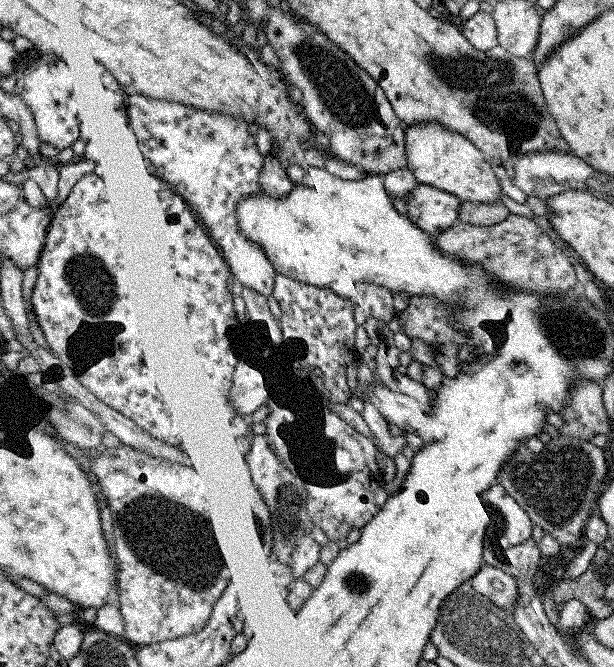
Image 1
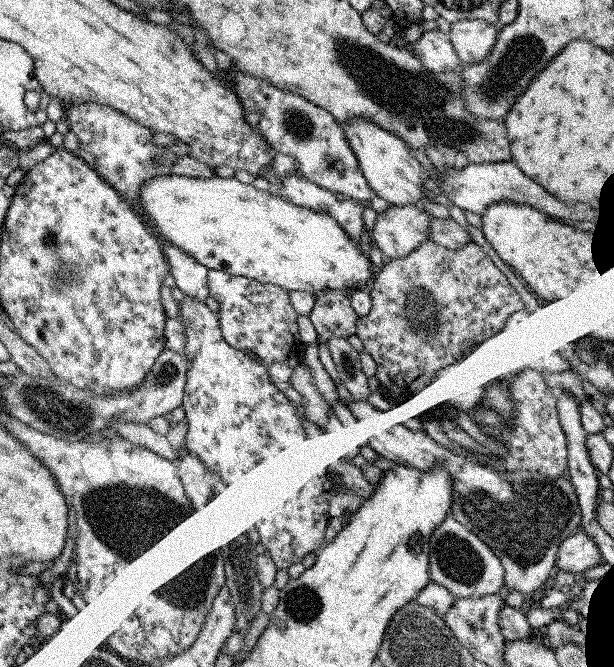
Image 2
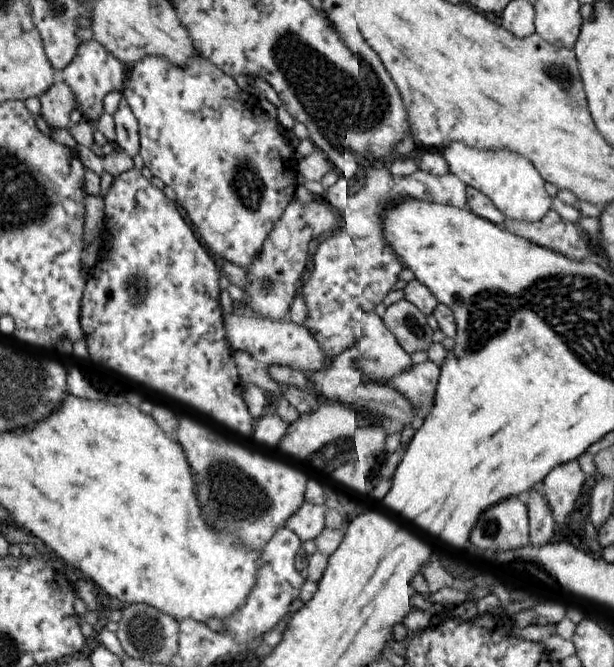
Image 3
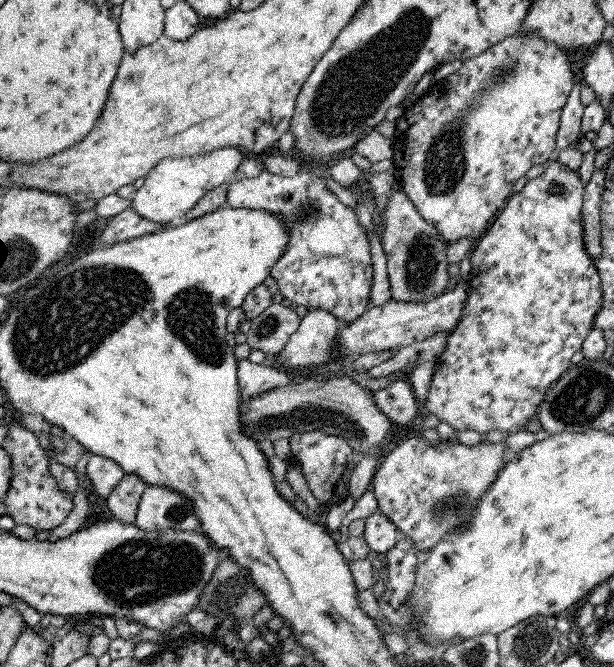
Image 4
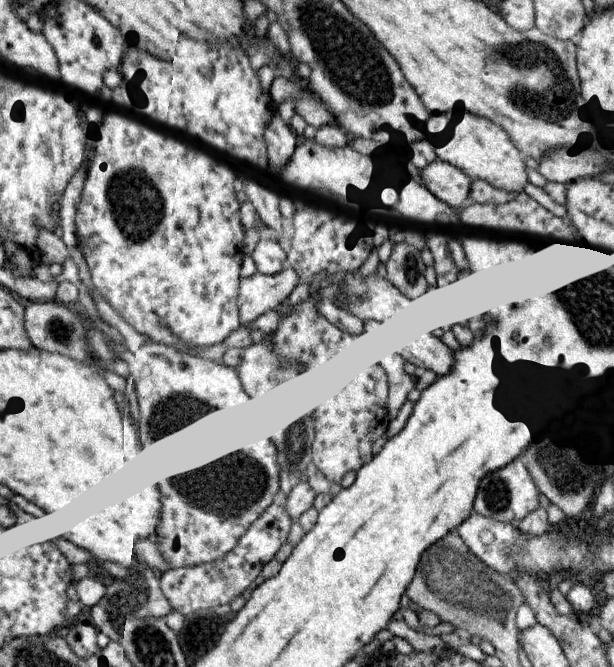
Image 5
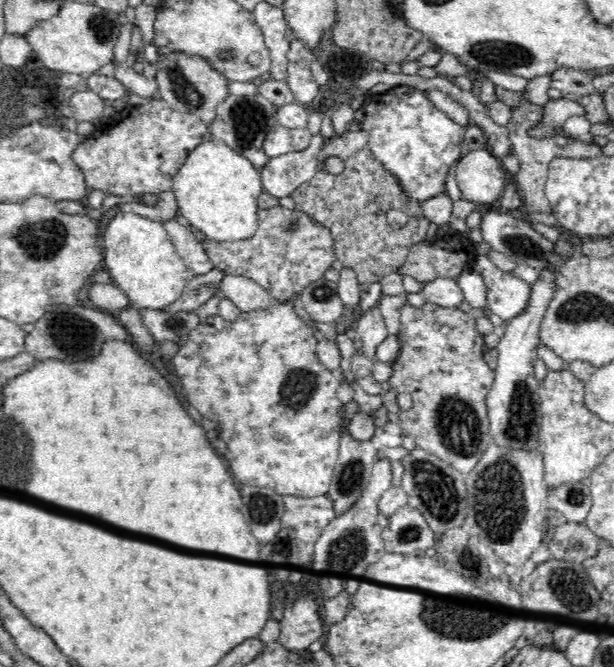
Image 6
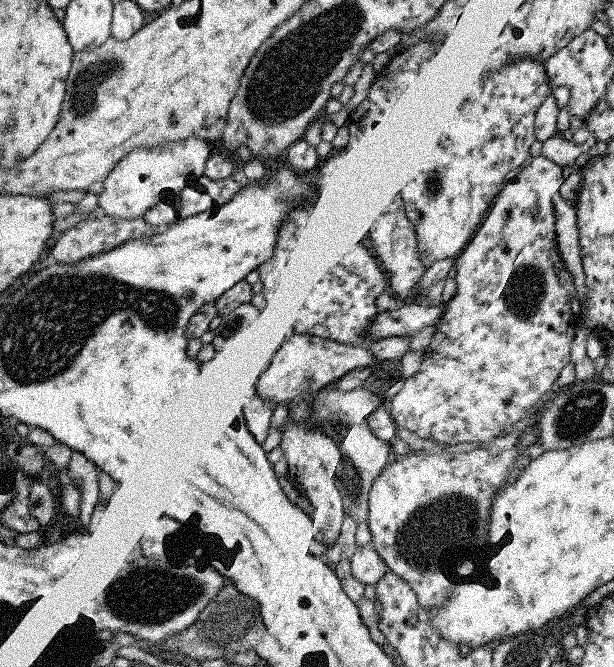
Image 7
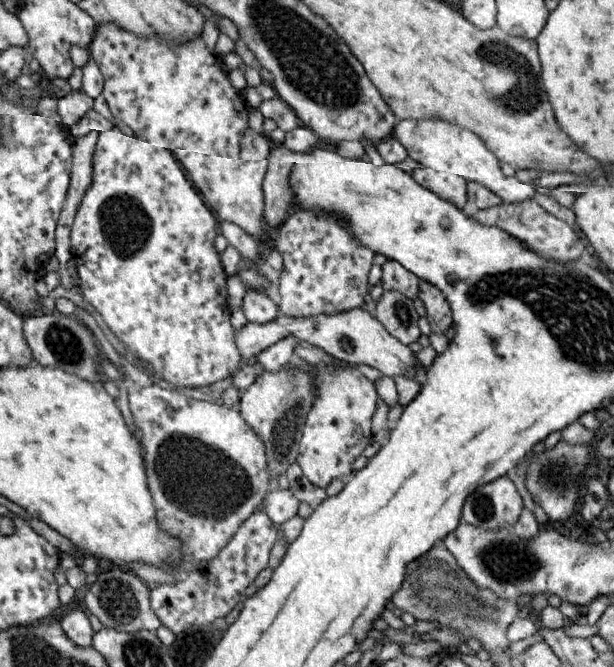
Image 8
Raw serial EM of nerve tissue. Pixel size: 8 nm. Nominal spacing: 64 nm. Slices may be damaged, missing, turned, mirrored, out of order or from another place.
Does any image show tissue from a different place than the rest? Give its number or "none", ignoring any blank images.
6

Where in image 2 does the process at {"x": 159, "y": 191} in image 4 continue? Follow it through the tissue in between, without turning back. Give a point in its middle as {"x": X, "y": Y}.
{"x": 391, "y": 172}

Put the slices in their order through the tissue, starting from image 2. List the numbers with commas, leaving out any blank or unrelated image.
2, 1, 5, 8, 7, 3, 4

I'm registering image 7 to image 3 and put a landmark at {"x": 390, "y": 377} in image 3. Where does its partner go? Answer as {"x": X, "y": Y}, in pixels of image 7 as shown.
{"x": 283, "y": 392}

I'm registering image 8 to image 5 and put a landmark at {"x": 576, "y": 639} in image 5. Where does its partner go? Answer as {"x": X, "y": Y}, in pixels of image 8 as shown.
{"x": 571, "y": 649}

